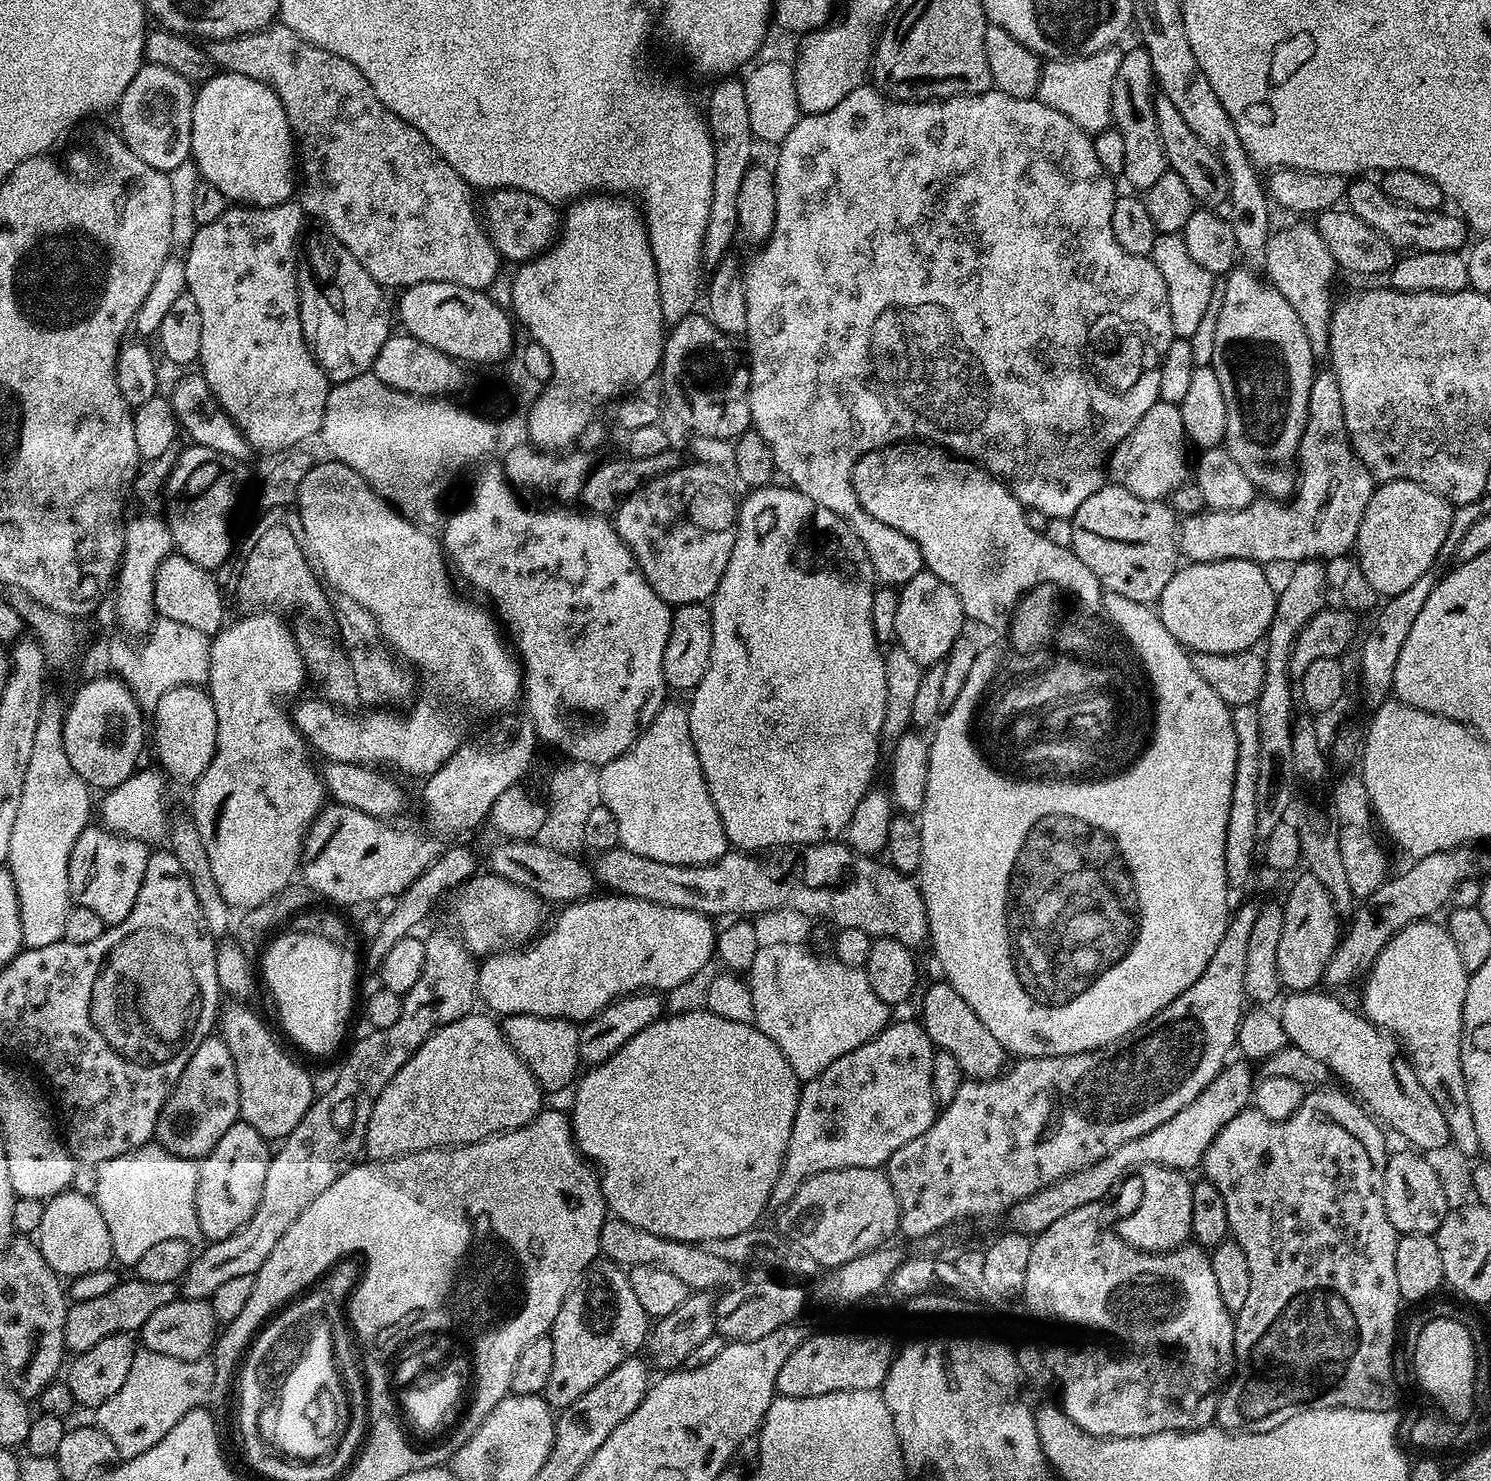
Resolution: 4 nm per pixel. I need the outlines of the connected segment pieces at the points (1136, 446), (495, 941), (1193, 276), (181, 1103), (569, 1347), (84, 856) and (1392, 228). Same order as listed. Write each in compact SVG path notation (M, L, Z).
M1159 399L1142 418L1138 418L1138 426L1118 442L1118 446L1108 457L1107 475L1111 483L1130 490L1138 498L1147 500L1164 500L1178 486L1189 483L1190 456L1184 449L1186 437L1182 426L1180 405L1171 404Z
M470 876L455 889L452 898L452 916L456 919L457 928L455 931L464 941L464 947L476 958L523 949L529 942L535 941L549 923L549 905L544 899L501 876Z
M1180 234L1157 235L1150 253L1154 266L1162 274L1162 282L1166 282L1166 298L1170 306L1170 322L1172 334L1176 338L1190 338L1200 331L1202 318L1206 318L1206 310L1210 310L1210 298L1217 295L1217 277L1210 274L1210 270L1202 270L1194 258L1186 251L1186 242Z
M219 1034L207 1036L202 1046L190 1054L186 1070L182 1070L162 1106L156 1123L155 1143L171 1156L199 1162L210 1154L210 1150L214 1150L214 1146L218 1146L218 1138L222 1138L222 1134L226 1134L226 1130L239 1120L240 1099L234 1056Z
M604 1258L592 1265L584 1273L579 1284L570 1290L570 1294L562 1302L558 1310L558 1318L554 1318L550 1333L554 1342L554 1366L550 1369L550 1382L546 1382L542 1393L549 1408L559 1410L570 1406L570 1402L578 1402L586 1390L591 1390L610 1374L622 1362L633 1359L636 1352L645 1347L650 1331L650 1318L642 1305L638 1303L633 1288L630 1287L630 1278L623 1267L617 1266L611 1260Z
M89 826L78 834L74 850L70 850L68 881L76 904L94 910L105 926L120 924L134 910L138 890L142 890L142 874L146 874L146 862L150 848L145 841L118 836L103 826Z
M1356 178L1349 183L1346 208L1362 218L1366 226L1378 230L1378 234L1382 234L1382 238L1389 240L1398 250L1455 252L1469 243L1470 229L1459 215L1451 216L1448 210L1418 210L1414 206L1399 204L1387 196L1379 183L1371 184L1368 178Z

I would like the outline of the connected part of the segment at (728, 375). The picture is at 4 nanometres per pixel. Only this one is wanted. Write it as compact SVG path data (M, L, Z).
M691 314L671 325L664 338L664 354L658 369L664 375L664 392L668 395L668 404L672 412L689 428L689 433L698 436L709 436L719 440L735 441L745 431L752 428L752 414L748 391L752 381L752 373L746 363L743 351L736 349L737 341L733 337L722 334L718 326L704 314Z

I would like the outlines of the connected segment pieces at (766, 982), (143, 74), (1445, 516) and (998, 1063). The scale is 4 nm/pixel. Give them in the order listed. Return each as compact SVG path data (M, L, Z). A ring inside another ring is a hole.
M803 944L759 947L750 971L755 1026L782 1050L782 1058L790 1062L790 1070L794 1070L801 1082L822 1074L850 1046L870 1042L890 1023L890 1006L874 994L874 986L870 986L864 968L851 968L835 958L815 956L809 948Z
M145 62L114 108L116 120L120 123L120 139L138 154L138 158L142 158L142 162L146 162L146 166L154 166L159 172L174 171L192 154L193 99L193 81L182 78L182 74L174 74L174 70L166 70L166 66Z
M1409 480L1377 483L1370 502L1366 502L1366 514L1362 514L1354 549L1354 556L1360 559L1358 570L1366 574L1366 582L1387 598L1402 594L1402 590L1422 578L1440 560L1442 542L1450 534L1453 511L1453 505L1421 484Z
M947 982L932 984L924 992L924 1001L920 1004L919 1023L923 1024L926 1034L931 1038L933 1045L945 1051L958 1062L963 1075L969 1080L987 1080L1000 1075L1005 1067L1006 1053L998 1038L982 1026L982 1018L970 1010L970 1005L954 986Z

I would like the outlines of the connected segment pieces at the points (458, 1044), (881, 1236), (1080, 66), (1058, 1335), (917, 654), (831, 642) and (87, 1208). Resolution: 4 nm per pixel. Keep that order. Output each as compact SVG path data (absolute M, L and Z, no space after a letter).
M469 1014L442 1026L390 1078L388 1085L378 1094L374 1112L366 1126L364 1152L369 1161L393 1160L412 1152L425 1152L431 1148L455 1148L461 1144L477 1144L501 1132L512 1132L526 1126L542 1111L542 1089L534 1074L522 1058L508 1045L504 1029L491 1015Z
M883 1167L843 1168L810 1176L777 1216L774 1224L781 1235L798 1242L824 1270L885 1247L900 1227L898 1198Z
M1116 46L1090 56L1047 61L1041 69L1037 97L1052 109L1070 117L1084 132L1095 134L1111 125L1114 77L1123 51Z
M1096 1204L1078 1206L1070 1214L1062 1214L1058 1222L1050 1222L1032 1241L1030 1262L1026 1266L1026 1282L1020 1291L1019 1303L1024 1304L1024 1324L1028 1329L1018 1346L1021 1365L1025 1368L1029 1381L1048 1392L1053 1392L1055 1403L1064 1411L1066 1418L1074 1422L1086 1434L1114 1440L1125 1440L1135 1436L1145 1436L1157 1431L1164 1423L1164 1415L1173 1400L1189 1387L1191 1376L1200 1376L1203 1372L1212 1372L1220 1363L1227 1361L1232 1354L1236 1325L1233 1313L1226 1310L1218 1285L1214 1278L1214 1266L1211 1255L1195 1242L1185 1243L1181 1247L1162 1251L1159 1254L1134 1248L1127 1244L1115 1231L1110 1230L1100 1236L1100 1220L1096 1217Z
M930 571L919 572L899 589L898 615L894 622L894 640L922 666L939 664L947 657L956 639L965 631L962 602L942 578Z
M753 487L748 492L749 496L739 501L734 550L730 554L730 562L726 562L722 582L718 582L718 590L710 601L712 610L710 666L706 674L702 674L702 682L698 682L698 686L691 689L692 704L687 705L690 738L694 738L694 750L698 754L702 774L708 783L710 798L714 798L714 806L722 818L728 843L733 849L749 854L760 854L765 850L784 850L789 846L832 842L847 833L848 823L850 818L854 818L854 810L858 807L858 802L862 802L862 798L874 784L872 779L876 776L876 767L880 764L880 750L882 751L880 731L883 715L886 713L885 653L876 639L874 622L870 618L870 606L874 606L872 564L868 561L863 548L856 546L837 568L815 568L812 565L812 552L804 541L804 535L808 532L810 539L836 548L839 544L846 543L848 536L850 540L848 525L838 514L818 507L797 488L774 487Z
M76 1191L60 1192L45 1203L38 1233L42 1258L46 1258L46 1262L61 1278L94 1274L94 1270L109 1267L114 1260L110 1230L106 1230L106 1218L102 1218L102 1210L98 1210L91 1195L83 1196Z

